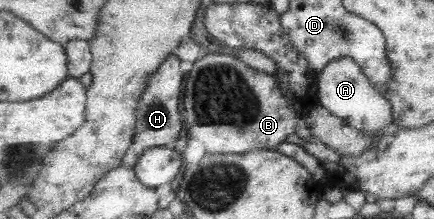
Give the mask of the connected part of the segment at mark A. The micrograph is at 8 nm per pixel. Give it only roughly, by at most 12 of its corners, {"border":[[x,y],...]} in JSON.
{"border":[[351,57],[318,75],[319,99],[378,138],[392,102]]}

